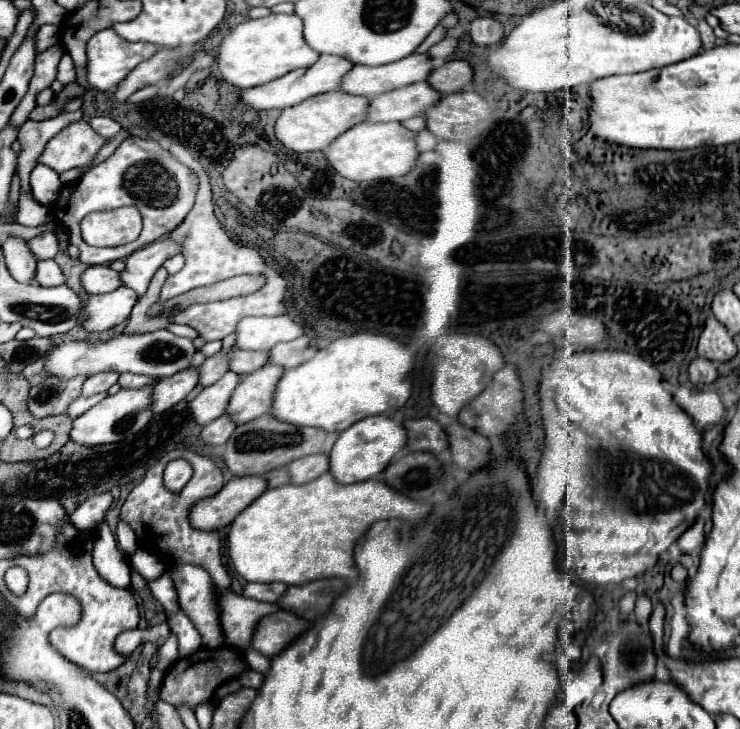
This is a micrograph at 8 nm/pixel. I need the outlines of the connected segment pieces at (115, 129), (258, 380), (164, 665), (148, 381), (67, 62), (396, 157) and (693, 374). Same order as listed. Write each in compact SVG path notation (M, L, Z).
M91 117L89 123L103 139L111 139L113 135L117 135L121 131L121 125L117 121L113 121L111 117Z
M263 365L241 379L227 405L227 415L235 425L249 423L257 419L257 415L269 413L279 375L283 375L281 367Z
M169 635L169 639L157 649L157 663L155 663L155 669L163 669L169 671L171 665L177 661L177 637L175 635Z
M125 373L119 377L119 385L125 389L141 389L147 385L153 385L157 381L157 377L149 377L149 375L133 375L133 373Z
M65 53L58 65L57 80L67 85L76 80L76 69L72 58Z
M359 123L339 135L325 151L329 165L345 179L351 181L371 181L371 179L391 179L407 175L417 159L415 133L405 129L401 123Z
M695 359L689 365L689 379L693 385L711 385L717 379L717 369L707 359Z

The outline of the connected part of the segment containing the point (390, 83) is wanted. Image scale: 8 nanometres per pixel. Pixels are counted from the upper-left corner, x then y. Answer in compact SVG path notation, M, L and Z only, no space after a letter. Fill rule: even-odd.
M409 55L401 61L381 67L355 65L341 81L341 91L361 97L375 97L397 87L405 87L417 81L425 81L435 63L427 55ZM367 89L367 91L361 91Z

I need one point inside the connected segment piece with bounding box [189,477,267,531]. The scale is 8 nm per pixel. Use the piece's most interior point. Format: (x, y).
(215, 512)

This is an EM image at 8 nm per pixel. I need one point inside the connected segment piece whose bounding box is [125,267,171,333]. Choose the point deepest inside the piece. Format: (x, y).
(139, 322)

